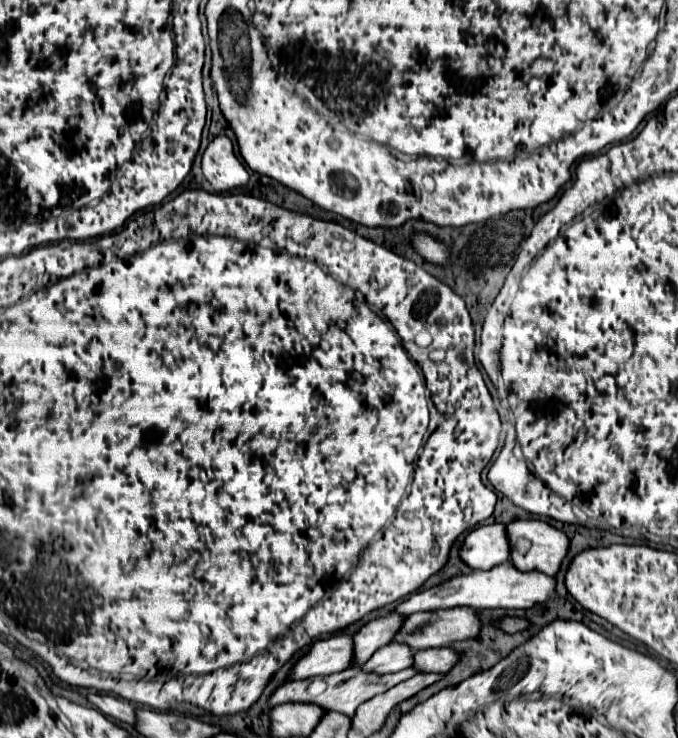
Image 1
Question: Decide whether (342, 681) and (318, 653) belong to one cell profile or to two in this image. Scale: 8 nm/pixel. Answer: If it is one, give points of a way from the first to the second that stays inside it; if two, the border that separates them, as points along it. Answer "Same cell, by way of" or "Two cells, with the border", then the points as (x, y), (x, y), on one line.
Two cells, with the border (287, 683), (350, 669)

